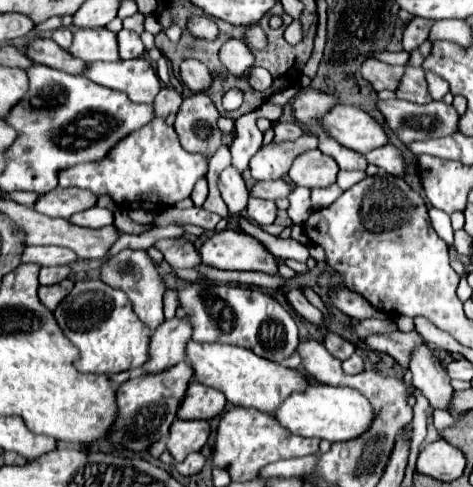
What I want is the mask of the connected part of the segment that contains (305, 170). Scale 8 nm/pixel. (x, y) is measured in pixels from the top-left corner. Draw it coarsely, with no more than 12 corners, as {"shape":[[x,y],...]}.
{"shape":[[320,149],[300,153],[288,175],[314,189],[336,181],[338,165]]}

